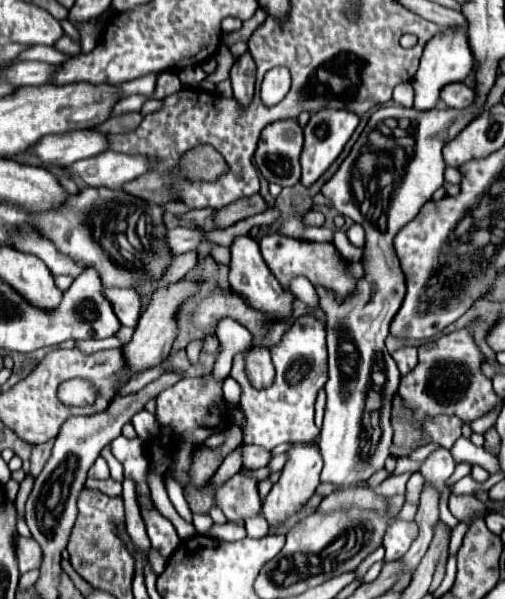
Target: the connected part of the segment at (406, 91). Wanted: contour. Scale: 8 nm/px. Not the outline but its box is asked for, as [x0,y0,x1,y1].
[393,82,414,108]

